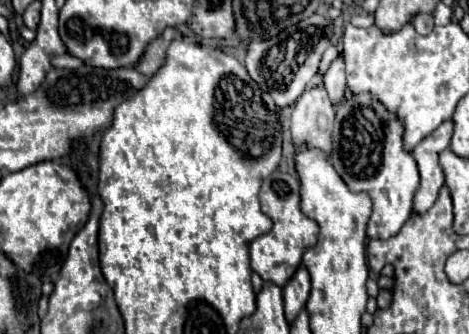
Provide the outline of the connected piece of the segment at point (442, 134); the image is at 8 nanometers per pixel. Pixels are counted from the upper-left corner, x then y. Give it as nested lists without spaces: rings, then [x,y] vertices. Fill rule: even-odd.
[[[453,121],[441,123],[427,139],[423,139],[413,149],[413,159],[417,161],[421,185],[415,193],[415,211],[425,213],[433,207],[439,189],[443,187],[443,169],[439,167],[439,153],[449,147],[453,135]]]

